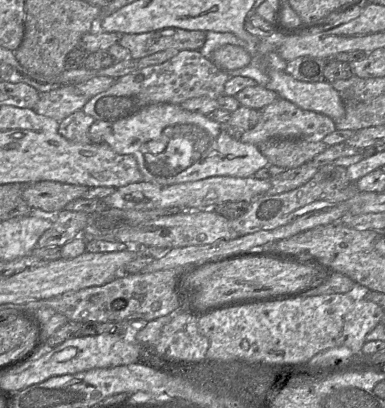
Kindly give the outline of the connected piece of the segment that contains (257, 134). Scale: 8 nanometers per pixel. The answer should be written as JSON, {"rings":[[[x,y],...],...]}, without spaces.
{"rings":[[[278,98],[260,111],[258,123],[250,130],[245,131],[240,141],[259,145],[271,138],[302,139],[311,142],[323,141],[324,137],[336,130],[335,122],[323,114],[304,110],[292,102]]]}

